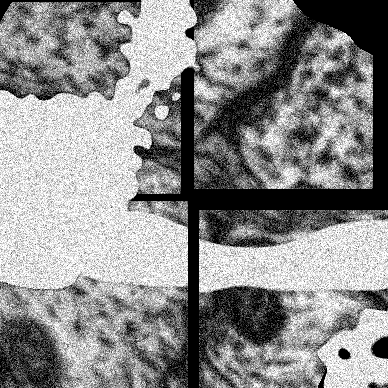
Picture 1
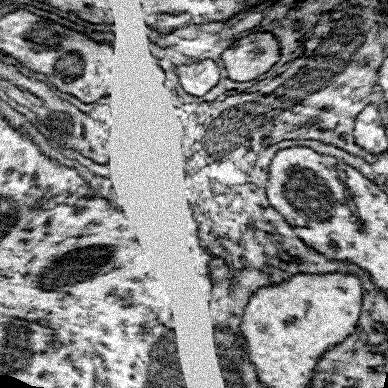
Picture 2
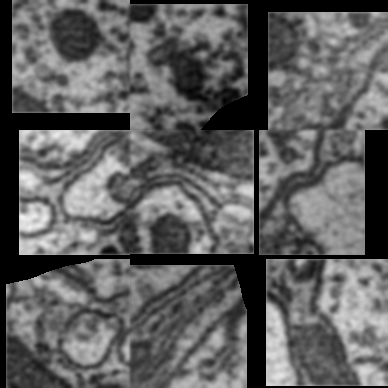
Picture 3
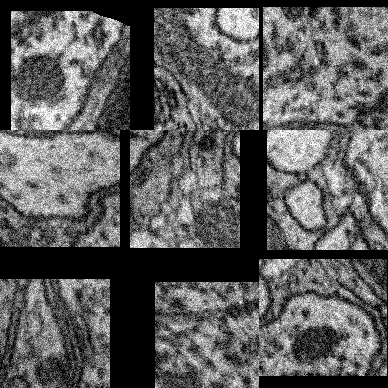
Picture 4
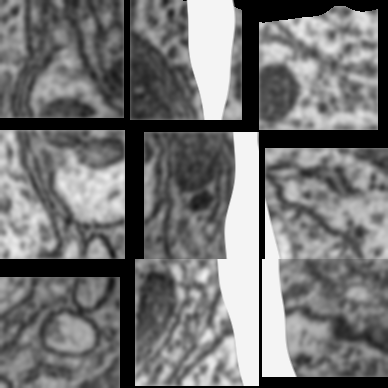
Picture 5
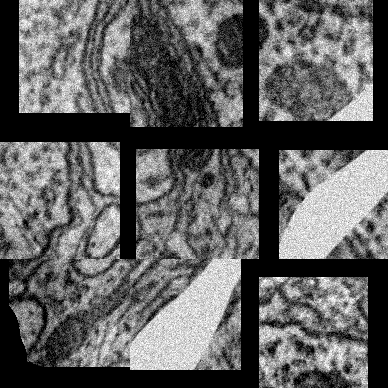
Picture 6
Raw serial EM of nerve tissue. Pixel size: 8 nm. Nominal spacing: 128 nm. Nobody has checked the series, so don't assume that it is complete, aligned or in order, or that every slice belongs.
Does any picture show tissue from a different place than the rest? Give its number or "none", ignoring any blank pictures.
1

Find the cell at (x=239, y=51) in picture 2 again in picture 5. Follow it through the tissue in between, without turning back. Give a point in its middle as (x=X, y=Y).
(x=68, y=333)

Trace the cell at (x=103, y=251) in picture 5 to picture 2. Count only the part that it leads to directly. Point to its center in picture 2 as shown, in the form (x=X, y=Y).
(x=197, y=78)

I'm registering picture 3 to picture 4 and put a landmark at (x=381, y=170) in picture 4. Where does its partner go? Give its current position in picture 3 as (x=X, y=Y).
(x=31, y=148)

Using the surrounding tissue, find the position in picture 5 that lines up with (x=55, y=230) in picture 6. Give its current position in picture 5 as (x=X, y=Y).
(x=49, y=284)

